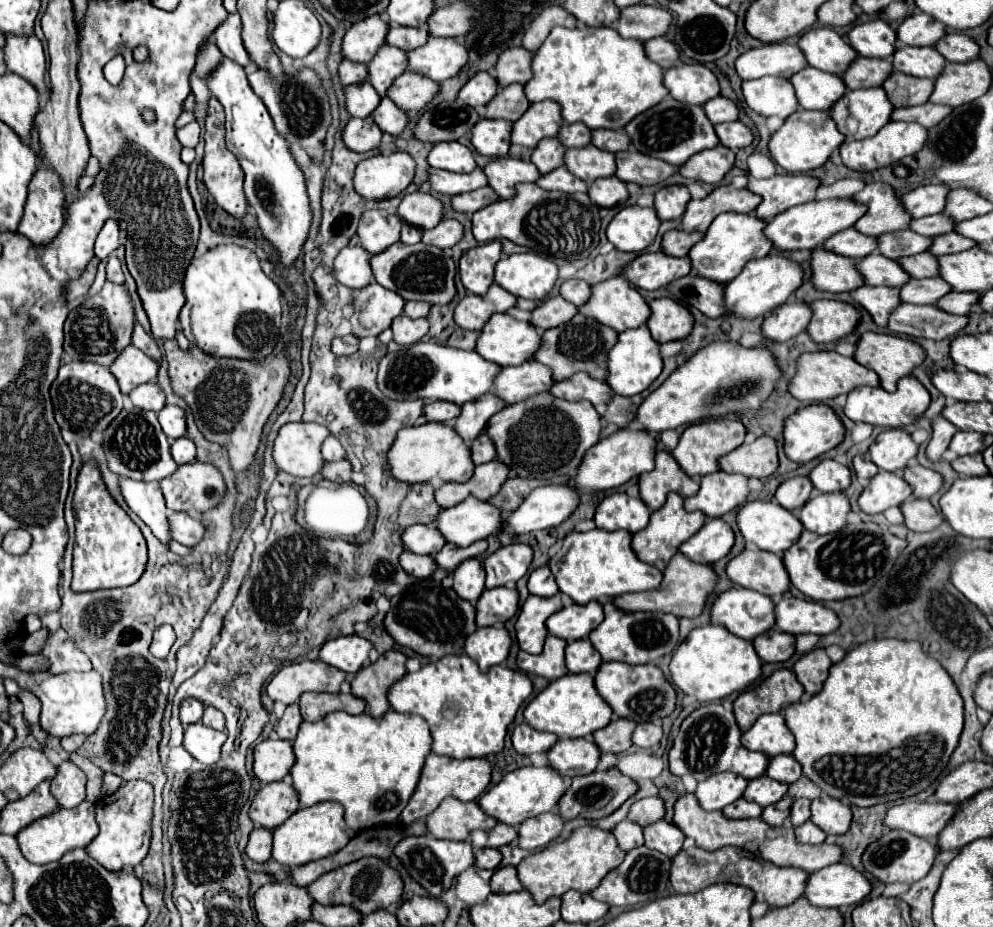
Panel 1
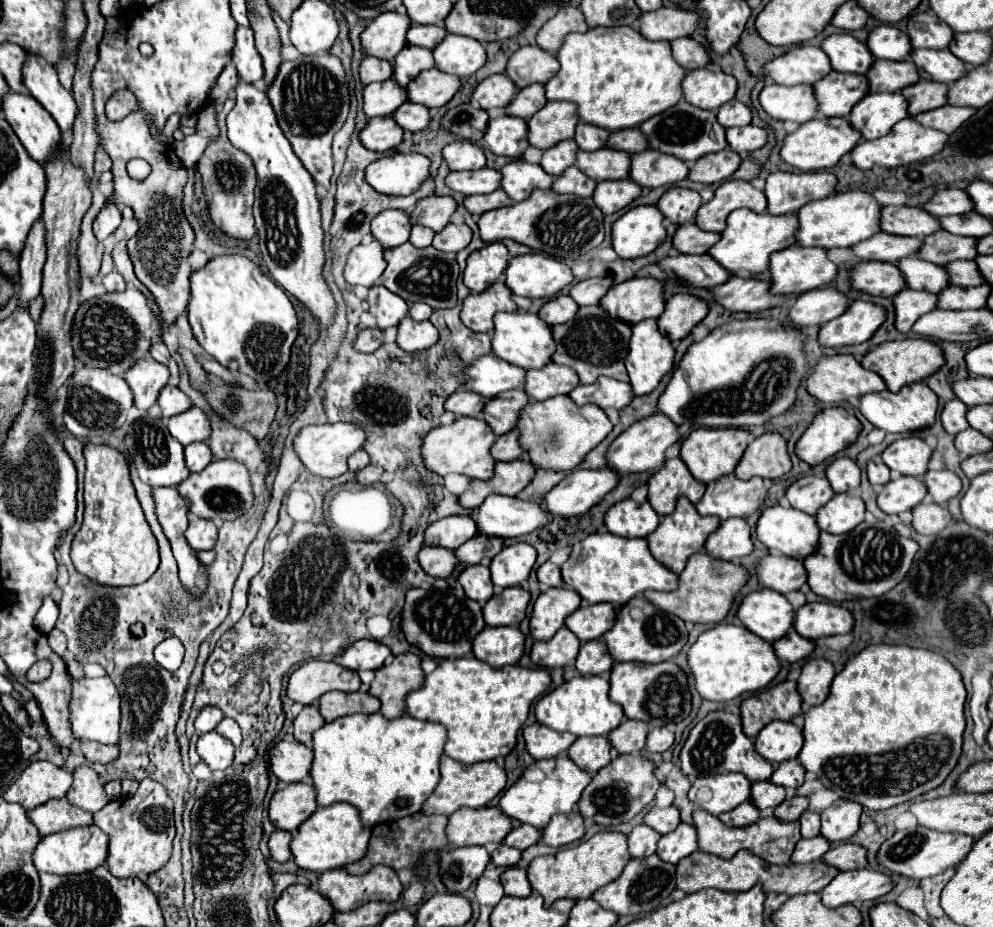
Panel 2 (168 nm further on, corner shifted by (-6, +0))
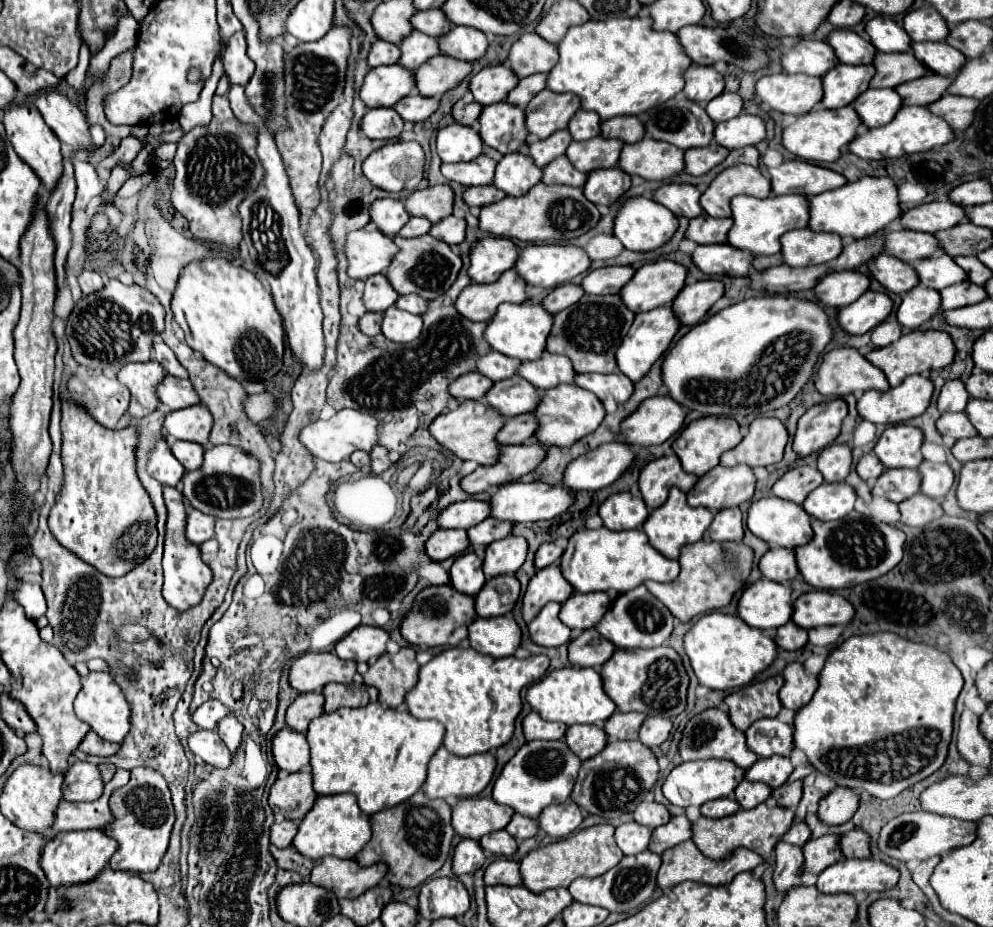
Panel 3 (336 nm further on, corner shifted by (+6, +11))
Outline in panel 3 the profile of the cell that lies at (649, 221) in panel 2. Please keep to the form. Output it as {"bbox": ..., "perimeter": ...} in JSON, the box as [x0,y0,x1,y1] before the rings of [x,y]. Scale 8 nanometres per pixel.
{"bbox":[614,197,678,251],"perimeter":[[[628,197],[614,217],[614,237],[630,251],[652,251],[666,243],[678,221],[672,211],[646,197]]]}

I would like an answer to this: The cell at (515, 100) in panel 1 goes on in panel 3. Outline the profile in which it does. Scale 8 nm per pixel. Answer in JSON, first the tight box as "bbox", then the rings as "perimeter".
{"bbox":[508,73,546,107],"perimeter":[[[536,73],[536,75],[530,75],[526,79],[520,79],[520,83],[508,93],[508,103],[516,105],[516,107],[526,107],[530,103],[530,99],[540,93],[542,89],[546,87],[546,75],[544,73]]]}

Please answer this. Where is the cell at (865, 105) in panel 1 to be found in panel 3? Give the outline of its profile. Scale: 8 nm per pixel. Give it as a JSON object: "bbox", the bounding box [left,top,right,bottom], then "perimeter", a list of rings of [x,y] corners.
{"bbox":[854,89,902,127],"perimeter":[[[866,89],[854,103],[854,111],[866,127],[880,127],[894,119],[902,99],[894,89]]]}

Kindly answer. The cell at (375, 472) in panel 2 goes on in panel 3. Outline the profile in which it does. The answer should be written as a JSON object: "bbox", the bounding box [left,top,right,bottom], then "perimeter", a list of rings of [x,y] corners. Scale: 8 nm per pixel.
{"bbox":[370,445,392,475],"perimeter":[[[376,445],[372,451],[370,451],[370,471],[374,475],[380,475],[382,471],[386,471],[388,467],[392,465],[392,461],[388,459],[388,451],[380,445]]]}

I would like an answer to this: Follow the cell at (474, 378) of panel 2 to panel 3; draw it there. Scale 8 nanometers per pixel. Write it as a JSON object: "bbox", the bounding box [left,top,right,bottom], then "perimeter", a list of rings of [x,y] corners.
{"bbox":[476,351,520,383],"perimeter":[[[490,351],[484,357],[480,357],[480,361],[476,365],[476,371],[484,373],[488,379],[492,379],[496,383],[496,381],[512,377],[516,373],[518,365],[520,365],[518,359],[506,357],[502,353],[498,353],[498,351]]]}

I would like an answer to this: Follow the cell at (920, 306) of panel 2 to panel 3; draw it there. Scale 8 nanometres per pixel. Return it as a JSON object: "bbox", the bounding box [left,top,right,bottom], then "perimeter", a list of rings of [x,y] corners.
{"bbox":[896,285,940,329],"perimeter":[[[916,285],[914,289],[902,295],[902,303],[898,307],[896,317],[902,327],[918,329],[938,311],[938,307],[940,307],[940,293],[924,285]]]}

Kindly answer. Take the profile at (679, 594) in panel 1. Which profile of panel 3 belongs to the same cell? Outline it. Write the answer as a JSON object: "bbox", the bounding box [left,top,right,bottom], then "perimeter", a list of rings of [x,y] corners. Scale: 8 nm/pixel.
{"bbox":[644,541,754,623],"perimeter":[[[696,541],[688,543],[680,549],[680,575],[674,581],[658,583],[658,581],[644,581],[648,591],[660,599],[670,613],[680,619],[682,623],[694,619],[696,615],[726,607],[734,593],[742,587],[742,573],[738,563],[746,563],[746,577],[752,569],[754,553],[742,543],[716,543],[716,541]]]}

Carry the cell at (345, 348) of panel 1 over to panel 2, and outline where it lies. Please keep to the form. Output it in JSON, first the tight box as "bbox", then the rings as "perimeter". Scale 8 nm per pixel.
{"bbox":[354,328,384,352],"perimeter":[[[368,328],[368,330],[358,334],[358,338],[354,342],[354,348],[358,352],[374,352],[382,346],[382,342],[384,342],[382,336],[384,336],[384,332],[380,328]]]}

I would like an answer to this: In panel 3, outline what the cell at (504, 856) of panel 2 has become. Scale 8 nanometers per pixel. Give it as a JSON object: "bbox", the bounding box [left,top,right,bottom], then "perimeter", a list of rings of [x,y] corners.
{"bbox":[480,829,518,857],"perimeter":[[[504,829],[496,831],[496,833],[488,833],[480,839],[480,845],[484,851],[490,851],[494,855],[504,855],[504,857],[512,857],[518,843],[514,837],[510,837]]]}

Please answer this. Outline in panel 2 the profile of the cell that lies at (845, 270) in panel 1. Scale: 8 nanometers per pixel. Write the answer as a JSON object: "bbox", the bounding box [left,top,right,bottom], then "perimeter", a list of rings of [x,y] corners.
{"bbox":[852,262,906,298],"perimeter":[[[860,262],[852,270],[852,286],[872,296],[892,298],[906,288],[900,268],[888,262]]]}

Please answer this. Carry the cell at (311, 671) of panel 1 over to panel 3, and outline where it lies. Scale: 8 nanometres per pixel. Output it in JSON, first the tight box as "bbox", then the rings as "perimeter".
{"bbox":[288,651,356,693],"perimeter":[[[332,651],[326,653],[304,653],[292,661],[288,683],[298,693],[322,691],[322,687],[330,681],[334,683],[352,683],[356,673],[354,661],[344,661],[336,657]]]}

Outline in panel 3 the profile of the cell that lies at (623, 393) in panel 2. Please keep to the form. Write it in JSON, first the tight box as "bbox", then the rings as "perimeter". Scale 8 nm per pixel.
{"bbox":[574,373,634,403],"perimeter":[[[586,373],[586,375],[576,375],[574,383],[586,391],[592,391],[598,399],[606,399],[606,397],[614,397],[616,403],[624,403],[632,391],[634,391],[634,383],[624,377],[622,373]]]}

